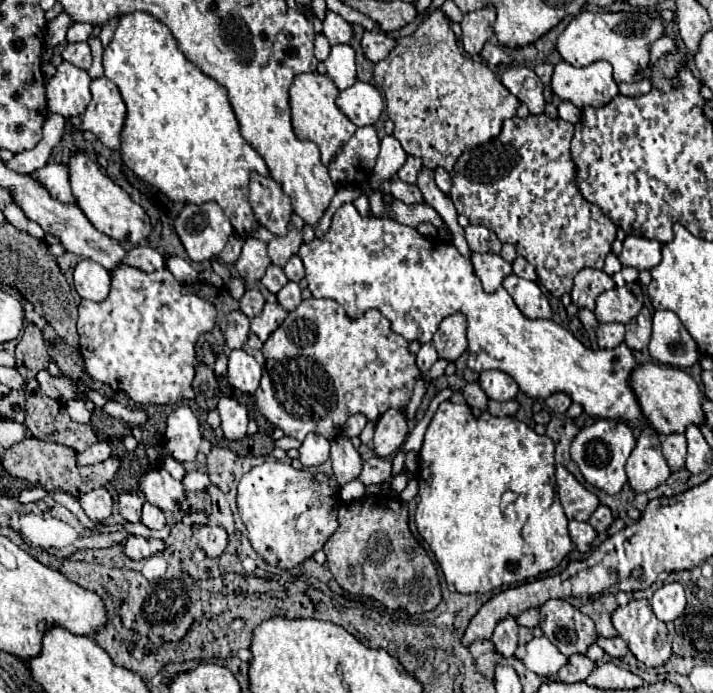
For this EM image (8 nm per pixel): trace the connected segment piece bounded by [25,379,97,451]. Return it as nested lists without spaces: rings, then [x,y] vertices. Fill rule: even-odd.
[[[31,379],[27,381],[27,387],[25,387],[25,397],[27,397],[27,417],[25,417],[25,425],[27,429],[31,431],[33,437],[37,439],[43,439],[43,441],[53,441],[53,443],[59,443],[59,445],[65,445],[65,447],[71,447],[75,451],[85,451],[87,447],[95,445],[97,443],[97,435],[95,431],[91,429],[91,425],[81,425],[81,423],[75,423],[69,415],[67,415],[67,409],[55,401],[55,399],[49,399],[47,395],[43,395],[37,379]]]

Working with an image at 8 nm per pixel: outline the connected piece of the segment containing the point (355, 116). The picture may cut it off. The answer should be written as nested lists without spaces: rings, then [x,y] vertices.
[[[357,81],[349,89],[341,91],[337,105],[357,127],[375,125],[385,107],[379,89],[363,81]]]

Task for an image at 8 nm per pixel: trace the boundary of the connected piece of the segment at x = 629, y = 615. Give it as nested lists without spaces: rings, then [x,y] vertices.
[[[633,599],[625,607],[617,607],[613,617],[613,627],[617,629],[619,637],[627,643],[629,651],[645,665],[645,667],[661,667],[671,657],[671,637],[661,619],[655,617],[655,613],[649,607],[647,599]]]

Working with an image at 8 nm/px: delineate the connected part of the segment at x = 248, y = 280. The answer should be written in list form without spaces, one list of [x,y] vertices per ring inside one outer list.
[[[249,237],[243,245],[241,257],[235,263],[235,269],[237,269],[239,277],[243,279],[243,283],[247,287],[253,287],[261,281],[269,263],[271,263],[271,259],[267,255],[267,243],[259,241],[255,237]]]

